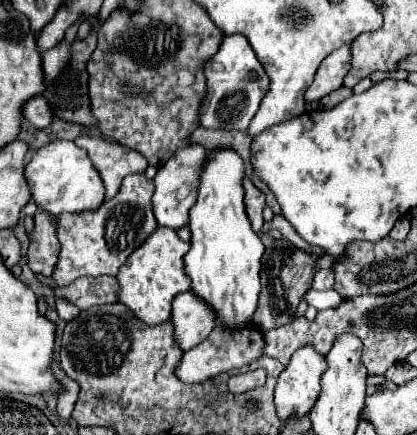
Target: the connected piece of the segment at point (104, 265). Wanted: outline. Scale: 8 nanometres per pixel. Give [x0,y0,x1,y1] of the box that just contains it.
[54,174,158,286]

